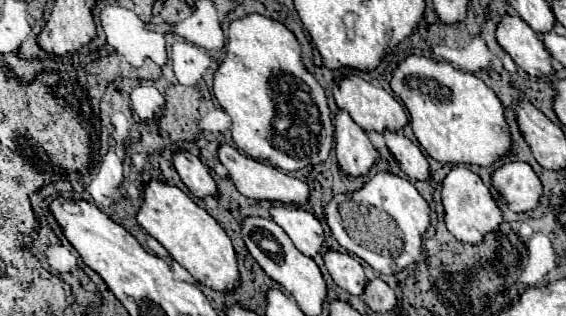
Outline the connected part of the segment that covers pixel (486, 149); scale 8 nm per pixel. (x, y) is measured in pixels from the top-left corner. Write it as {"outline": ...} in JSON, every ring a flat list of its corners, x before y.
{"outline":[[409,56,405,58,391,78,391,90,403,100,409,112,409,124,419,140,419,144,427,150,431,158,435,158,441,164,475,164,475,166,491,166,493,162,505,158,511,154,511,134,509,124,505,120,503,106,495,92,475,74,463,72,453,68,449,62,431,60,423,56]]}

